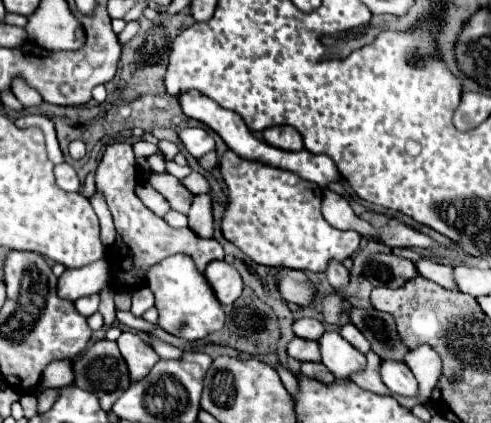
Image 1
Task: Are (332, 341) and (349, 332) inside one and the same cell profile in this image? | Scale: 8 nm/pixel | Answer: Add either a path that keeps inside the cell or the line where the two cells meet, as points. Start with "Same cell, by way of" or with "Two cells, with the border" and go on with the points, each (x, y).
Two cells, with the border (339, 331), (339, 334), (349, 344), (352, 344), (359, 352), (366, 355)

